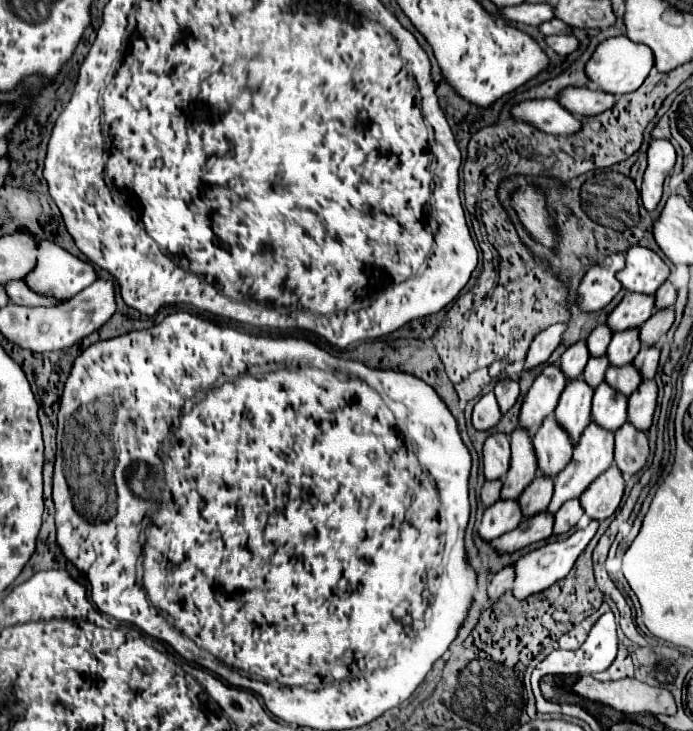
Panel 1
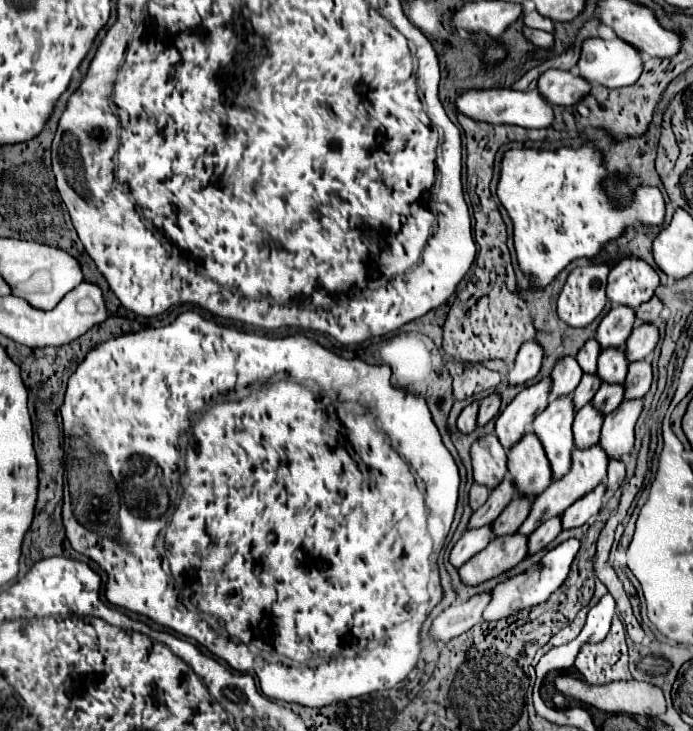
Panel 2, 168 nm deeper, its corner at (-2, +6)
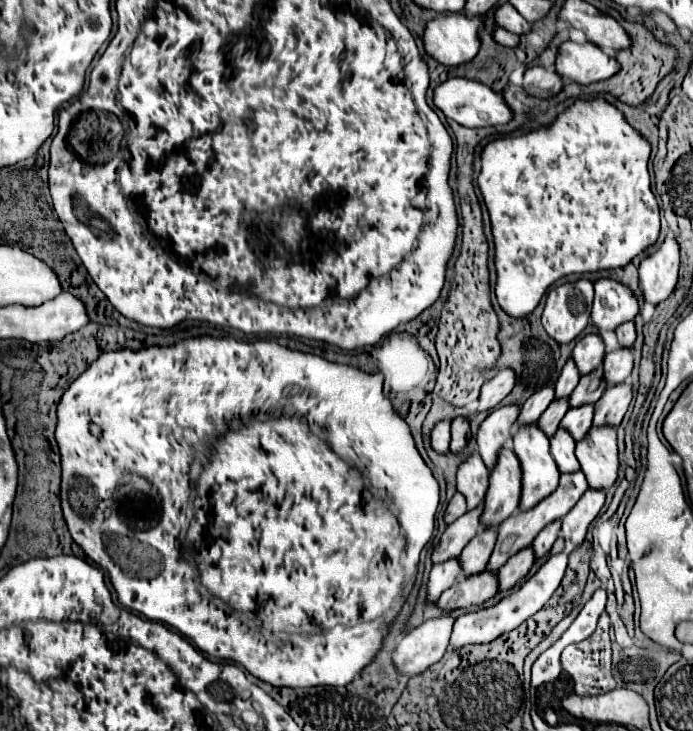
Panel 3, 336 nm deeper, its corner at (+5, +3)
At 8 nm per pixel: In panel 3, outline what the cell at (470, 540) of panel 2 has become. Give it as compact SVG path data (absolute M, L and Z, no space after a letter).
M450 559L446 563L434 565L432 571L430 571L428 583L426 583L426 603L428 605L434 605L438 601L438 597L450 585L454 585L454 581L458 579L458 575L460 575L460 567L458 567L458 561L456 559Z

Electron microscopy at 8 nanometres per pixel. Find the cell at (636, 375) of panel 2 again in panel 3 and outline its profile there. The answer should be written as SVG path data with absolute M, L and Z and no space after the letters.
M628 383L620 385L610 385L604 395L594 403L594 417L592 425L602 427L602 425L614 425L618 427L628 405L632 401L632 389Z

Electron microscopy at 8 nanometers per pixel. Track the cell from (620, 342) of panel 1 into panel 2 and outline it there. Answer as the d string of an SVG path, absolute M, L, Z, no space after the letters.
M609 348L599 354L597 374L603 382L623 382L627 376L627 358L623 348Z

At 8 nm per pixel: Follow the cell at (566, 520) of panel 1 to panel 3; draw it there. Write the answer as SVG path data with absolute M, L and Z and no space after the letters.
M526 547L522 551L518 551L514 557L510 557L510 561L506 561L506 565L500 569L498 573L498 591L508 591L512 589L520 579L526 577L526 573L532 569L534 565L534 555L530 553L532 549Z

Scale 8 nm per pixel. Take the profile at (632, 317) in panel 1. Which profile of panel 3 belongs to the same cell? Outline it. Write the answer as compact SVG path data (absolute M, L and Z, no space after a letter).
M600 335L582 337L572 351L572 361L576 363L580 375L596 371L602 365L602 357L604 357L604 341Z

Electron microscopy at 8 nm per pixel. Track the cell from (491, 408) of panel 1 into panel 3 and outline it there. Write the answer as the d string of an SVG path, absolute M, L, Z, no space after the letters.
M448 419L436 423L436 427L432 429L432 435L430 435L430 445L440 455L448 453L448 445L450 445L450 421Z

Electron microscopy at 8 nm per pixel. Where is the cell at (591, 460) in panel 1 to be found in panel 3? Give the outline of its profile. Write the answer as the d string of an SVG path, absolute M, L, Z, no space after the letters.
M578 471L578 473L568 473L568 475L562 475L562 477L560 477L558 489L556 489L552 495L548 495L542 503L538 503L534 509L512 513L512 515L510 515L506 521L502 521L502 525L498 527L496 545L494 545L494 551L492 551L492 555L490 555L490 561L488 561L486 569L488 569L488 571L498 571L512 555L516 555L520 549L528 547L528 545L534 541L534 537L536 537L548 523L552 523L552 521L556 521L556 519L562 519L562 517L576 505L576 501L582 497L582 493L584 493L586 489L588 489L588 483L586 483L586 477L582 475L582 471Z

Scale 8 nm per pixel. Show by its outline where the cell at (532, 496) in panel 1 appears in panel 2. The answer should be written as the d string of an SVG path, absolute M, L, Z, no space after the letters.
M517 494L517 498L511 500L509 506L501 512L501 516L493 522L493 534L495 536L507 536L507 534L517 532L521 522L529 516L533 500L535 500L535 496L525 498L523 494Z

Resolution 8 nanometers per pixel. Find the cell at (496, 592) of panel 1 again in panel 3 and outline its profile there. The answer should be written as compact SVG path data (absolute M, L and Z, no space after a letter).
M442 615L410 631L398 643L392 655L394 669L398 669L400 675L414 677L426 671L426 667L434 665L438 659L442 659L448 647L452 625L454 625L454 619L448 615Z

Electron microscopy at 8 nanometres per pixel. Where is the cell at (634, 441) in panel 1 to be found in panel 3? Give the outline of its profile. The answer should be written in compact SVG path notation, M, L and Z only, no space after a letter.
M588 489L578 505L574 505L574 509L570 509L570 513L562 519L562 527L560 527L560 535L564 537L566 543L572 543L574 547L580 547L584 537L586 537L586 529L588 525L596 519L598 511L604 505L604 497L606 491L604 489Z

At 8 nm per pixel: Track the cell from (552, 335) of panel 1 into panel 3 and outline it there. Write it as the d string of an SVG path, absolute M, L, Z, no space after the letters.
M512 369L498 371L490 381L486 381L482 385L478 411L488 411L488 409L496 407L512 391L514 383L516 383L516 373Z

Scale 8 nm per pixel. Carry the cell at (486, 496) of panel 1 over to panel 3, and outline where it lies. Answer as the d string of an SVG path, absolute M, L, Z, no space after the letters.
M456 493L456 495L450 499L450 503L448 503L446 511L444 511L444 523L450 525L452 521L456 521L456 519L458 519L460 515L464 515L464 513L466 513L466 499L464 499L464 495Z

